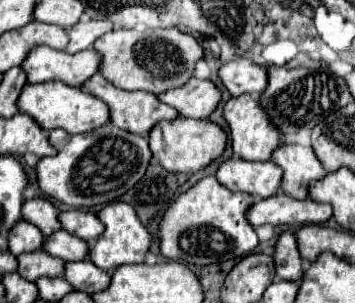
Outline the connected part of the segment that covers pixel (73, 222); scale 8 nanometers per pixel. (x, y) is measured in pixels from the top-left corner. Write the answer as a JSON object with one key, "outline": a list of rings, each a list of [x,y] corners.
{"outline":[[[67,210],[67,212],[59,212],[57,218],[63,230],[67,230],[73,236],[83,238],[85,242],[91,242],[105,230],[97,214],[91,210]]]}

